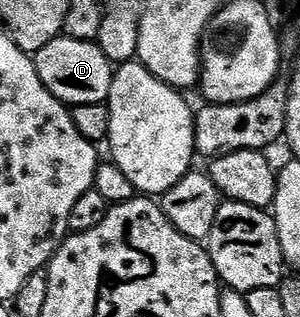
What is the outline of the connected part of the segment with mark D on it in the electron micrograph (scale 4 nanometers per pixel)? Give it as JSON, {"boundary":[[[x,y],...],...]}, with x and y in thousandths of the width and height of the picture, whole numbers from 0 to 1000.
{"boundary":[[[207,114],[147,145],[110,183],[110,199],[137,262],[220,334],[360,325],[383,208],[320,132]]]}

